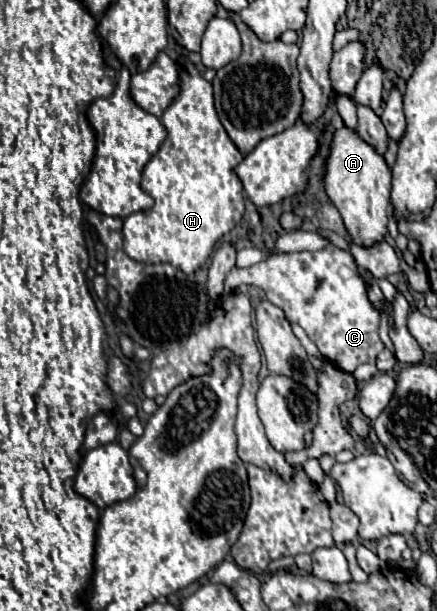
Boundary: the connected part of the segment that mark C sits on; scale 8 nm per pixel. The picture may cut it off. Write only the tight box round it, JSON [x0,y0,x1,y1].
[225,244,385,372]

